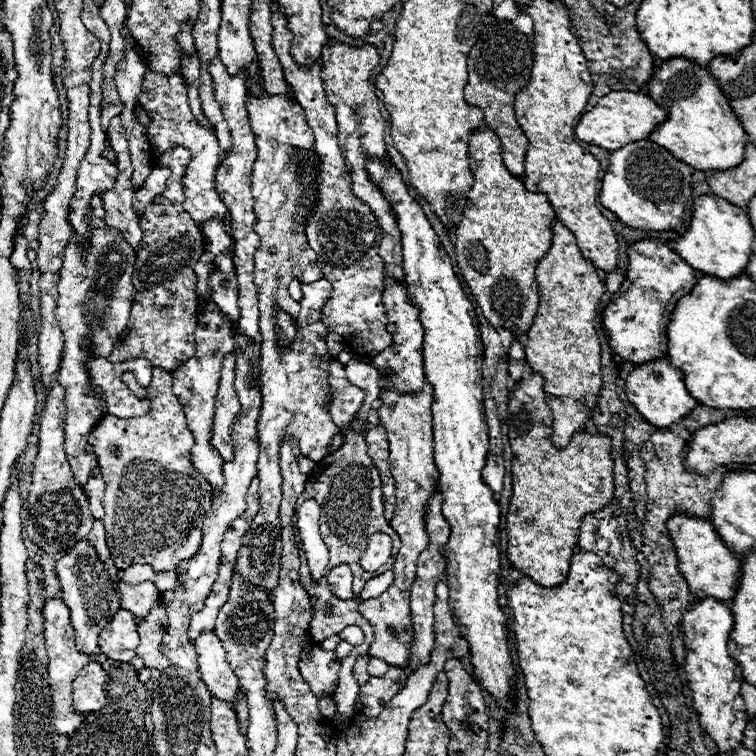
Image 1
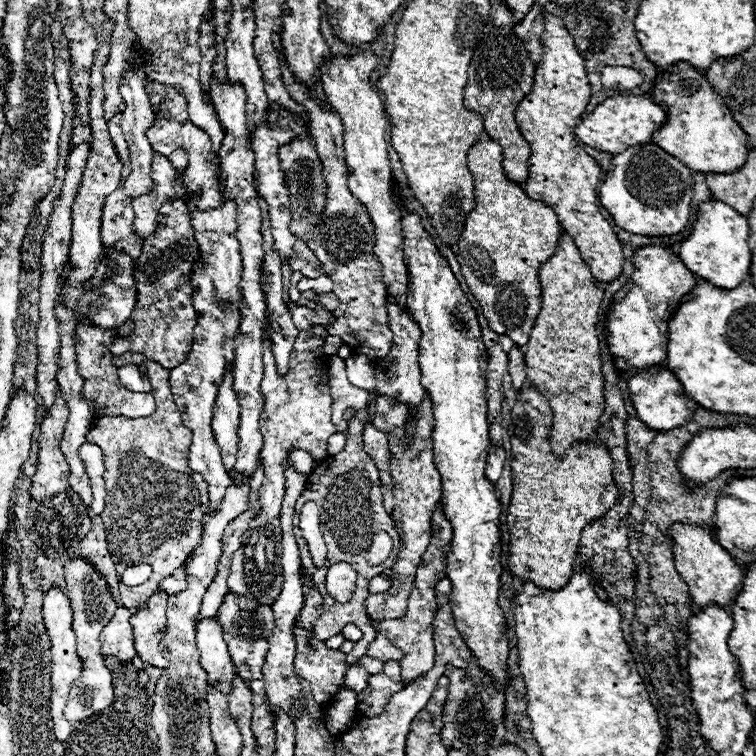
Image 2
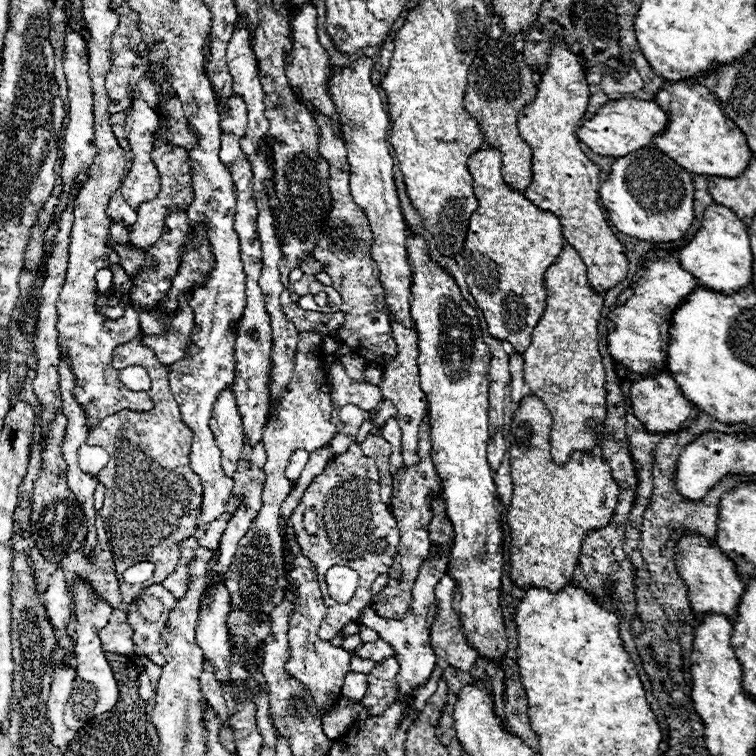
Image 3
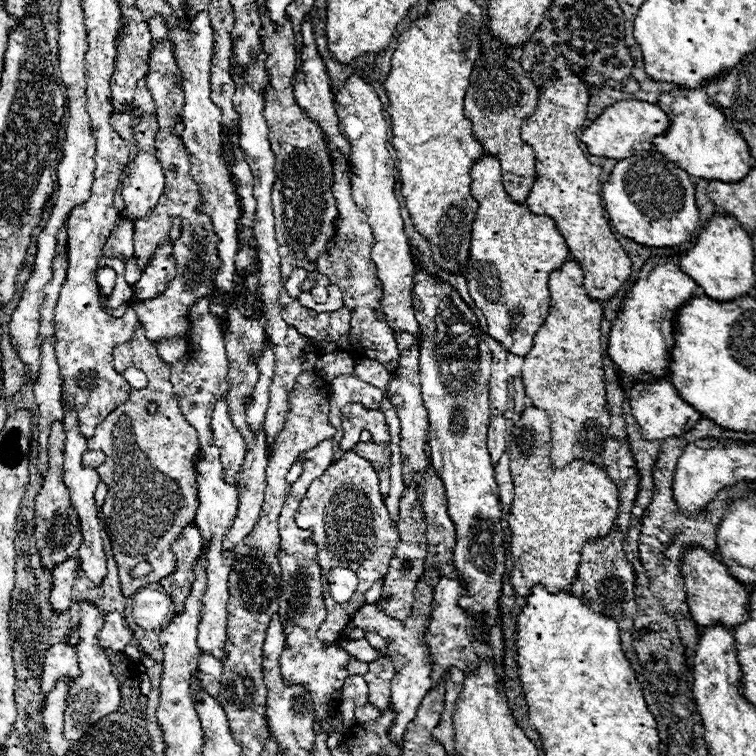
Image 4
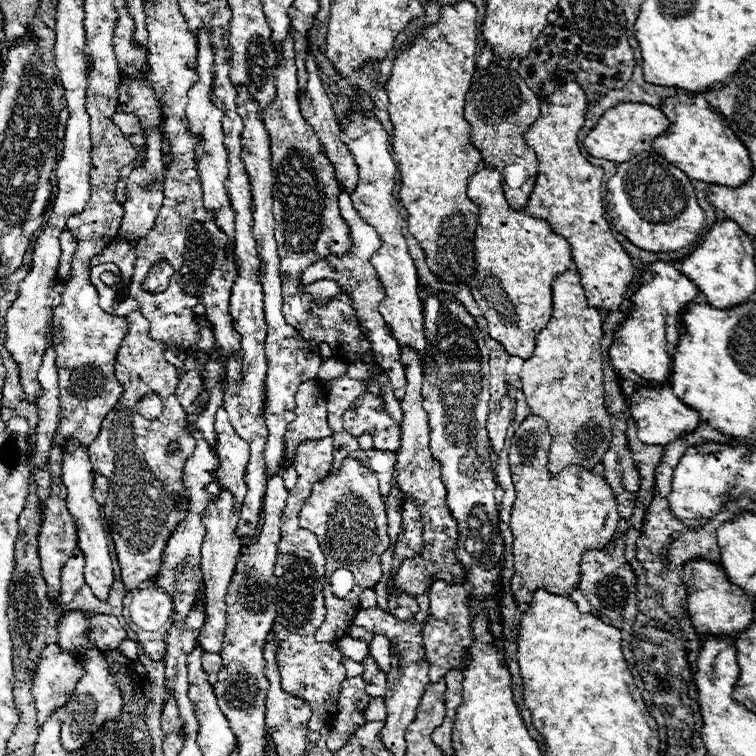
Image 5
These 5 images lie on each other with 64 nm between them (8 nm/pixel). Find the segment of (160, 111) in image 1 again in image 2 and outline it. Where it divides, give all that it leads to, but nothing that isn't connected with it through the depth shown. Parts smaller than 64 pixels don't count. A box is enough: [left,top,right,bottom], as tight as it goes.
[146,80,222,210]

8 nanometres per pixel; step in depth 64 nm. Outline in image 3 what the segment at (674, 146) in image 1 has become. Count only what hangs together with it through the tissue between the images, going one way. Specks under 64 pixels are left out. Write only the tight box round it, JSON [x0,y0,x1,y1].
[652,78,752,178]

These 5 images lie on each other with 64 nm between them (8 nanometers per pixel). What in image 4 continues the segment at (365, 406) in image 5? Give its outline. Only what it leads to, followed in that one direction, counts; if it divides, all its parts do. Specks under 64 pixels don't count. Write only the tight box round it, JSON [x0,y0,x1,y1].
[340,404,388,452]

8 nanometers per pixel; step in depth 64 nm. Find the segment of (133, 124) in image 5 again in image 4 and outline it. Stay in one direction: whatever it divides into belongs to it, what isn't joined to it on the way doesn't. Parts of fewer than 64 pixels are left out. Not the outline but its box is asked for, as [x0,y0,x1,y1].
[110,114,136,148]

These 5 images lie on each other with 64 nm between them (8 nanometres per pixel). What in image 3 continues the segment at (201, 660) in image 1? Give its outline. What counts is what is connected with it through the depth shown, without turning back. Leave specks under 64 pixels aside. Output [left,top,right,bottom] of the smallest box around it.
[196,584,232,682]

